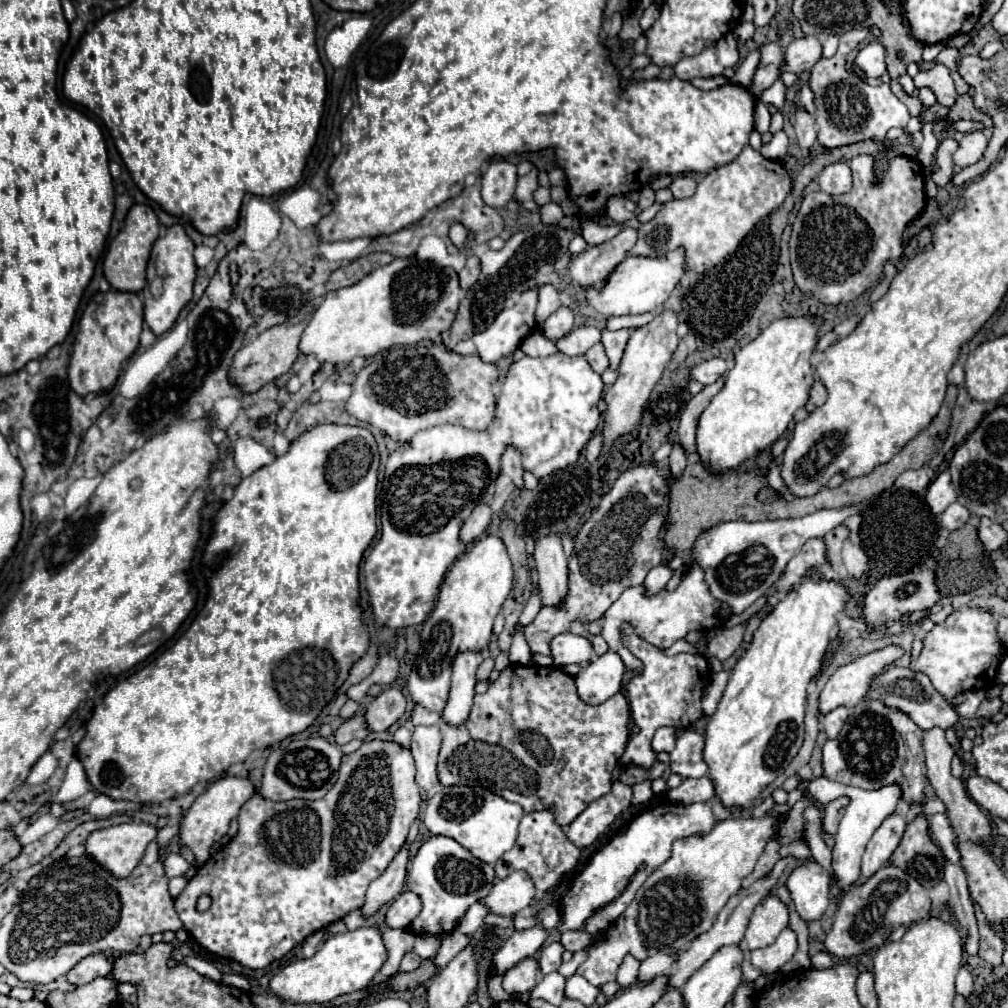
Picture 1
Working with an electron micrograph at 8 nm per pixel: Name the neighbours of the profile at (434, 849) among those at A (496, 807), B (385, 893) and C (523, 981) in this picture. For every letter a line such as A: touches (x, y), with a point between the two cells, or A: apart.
A: touches (463, 847)
B: touches (406, 876)
C: apart

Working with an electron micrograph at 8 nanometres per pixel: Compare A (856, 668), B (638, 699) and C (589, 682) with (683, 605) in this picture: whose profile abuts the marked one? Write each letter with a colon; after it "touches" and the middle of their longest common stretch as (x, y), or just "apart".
A: apart
B: touches (629, 649)
C: touches (621, 657)

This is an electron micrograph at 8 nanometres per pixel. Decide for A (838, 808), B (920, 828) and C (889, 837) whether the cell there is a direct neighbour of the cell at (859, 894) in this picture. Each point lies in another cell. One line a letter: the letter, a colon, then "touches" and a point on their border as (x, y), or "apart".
A: apart
B: touches (909, 875)
C: touches (871, 876)

